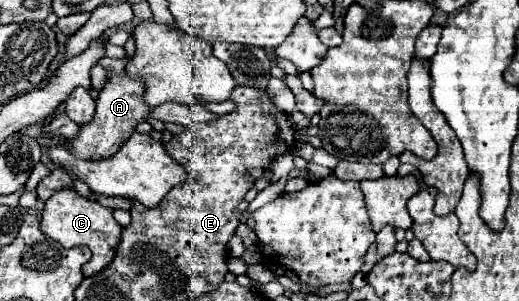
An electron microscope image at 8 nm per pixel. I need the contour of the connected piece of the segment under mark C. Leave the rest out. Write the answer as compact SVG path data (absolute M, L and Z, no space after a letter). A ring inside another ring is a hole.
M60 190L52 198L48 198L40 220L40 230L52 240L60 242L64 248L74 248L74 246L90 248L92 258L82 268L84 276L94 276L114 260L116 246L122 234L122 226L114 220L110 208L104 208L94 200L86 200L84 196L78 196L74 190Z

